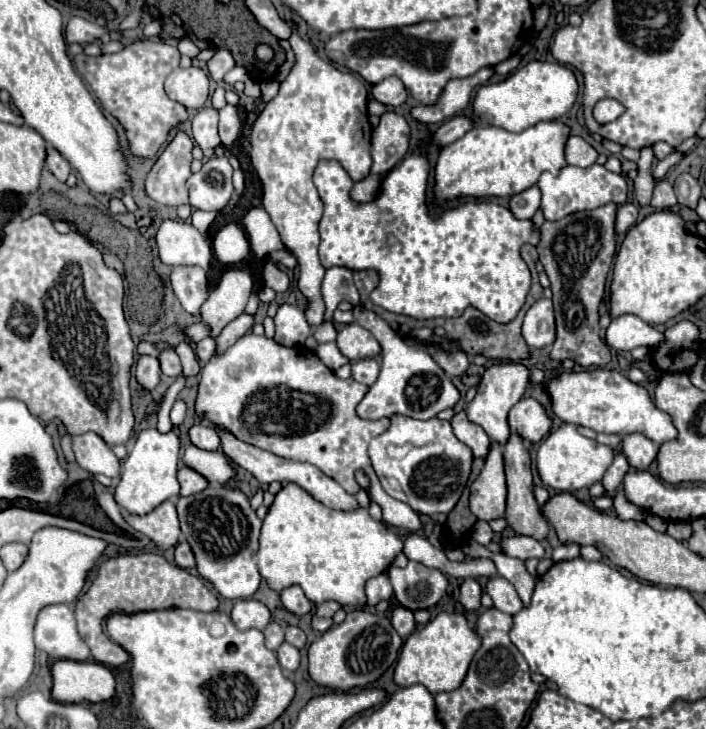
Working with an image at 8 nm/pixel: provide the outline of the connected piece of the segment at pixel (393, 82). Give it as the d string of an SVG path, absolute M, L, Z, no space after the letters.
M385 78L377 86L369 86L369 100L385 106L401 106L407 100L407 90L399 78Z

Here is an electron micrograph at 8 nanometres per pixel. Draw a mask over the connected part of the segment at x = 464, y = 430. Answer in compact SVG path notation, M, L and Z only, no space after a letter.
M463 410L453 416L451 426L453 426L455 436L457 436L463 444L467 444L467 446L473 450L475 456L485 458L485 454L487 454L487 450L489 450L489 436L485 434L485 430L483 430L481 426L469 422L469 418L467 418L467 414L465 414Z

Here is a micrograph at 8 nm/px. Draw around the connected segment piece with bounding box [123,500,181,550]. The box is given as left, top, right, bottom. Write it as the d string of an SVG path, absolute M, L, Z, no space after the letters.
M171 500L159 504L153 512L145 516L133 516L127 512L123 512L123 516L135 530L151 538L161 550L167 550L179 542L181 530L179 530L179 520L175 512L175 502Z

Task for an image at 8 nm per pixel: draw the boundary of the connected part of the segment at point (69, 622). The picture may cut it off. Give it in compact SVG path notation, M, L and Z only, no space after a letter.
M67 604L45 606L35 624L35 646L55 660L87 660L89 648L77 632L75 612Z

